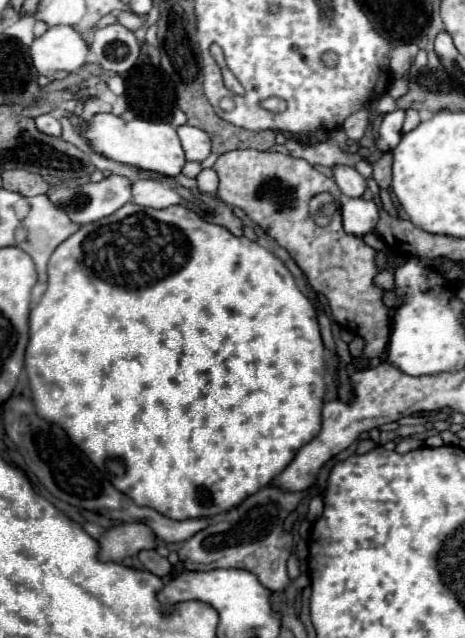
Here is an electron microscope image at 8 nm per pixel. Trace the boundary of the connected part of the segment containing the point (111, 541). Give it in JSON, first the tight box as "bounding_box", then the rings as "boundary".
{"bounding_box":[100,522,156,562],"boundary":[[[128,522],[110,528],[100,540],[100,560],[122,562],[140,550],[156,548],[156,536],[144,522]]]}

